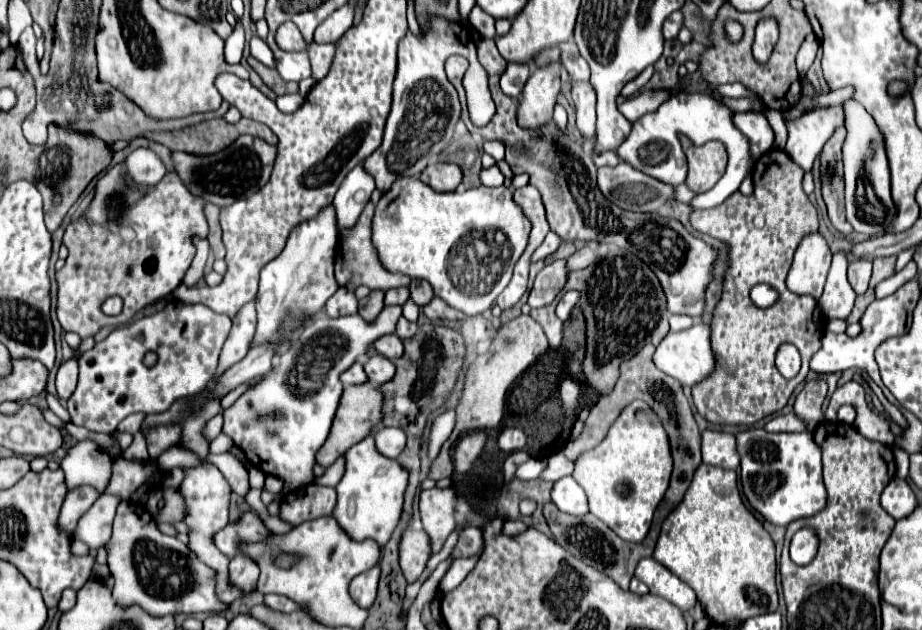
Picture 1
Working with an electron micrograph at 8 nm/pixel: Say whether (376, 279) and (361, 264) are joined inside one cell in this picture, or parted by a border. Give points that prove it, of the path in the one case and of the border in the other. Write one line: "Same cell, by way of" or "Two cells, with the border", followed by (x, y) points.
Same cell, by way of (368, 273)

